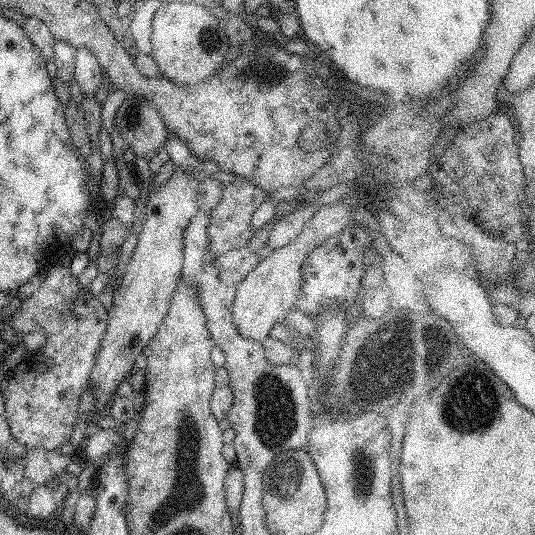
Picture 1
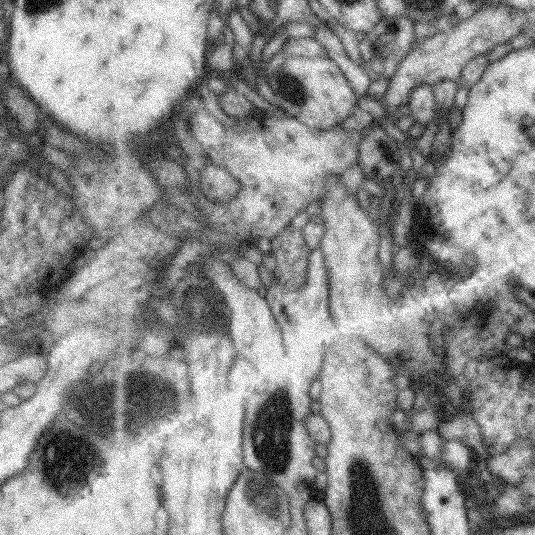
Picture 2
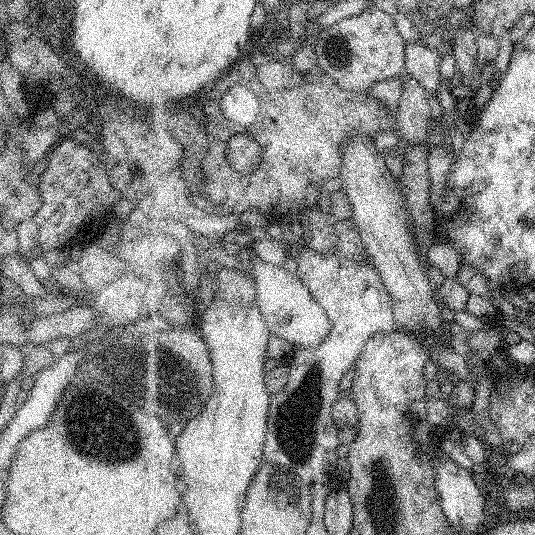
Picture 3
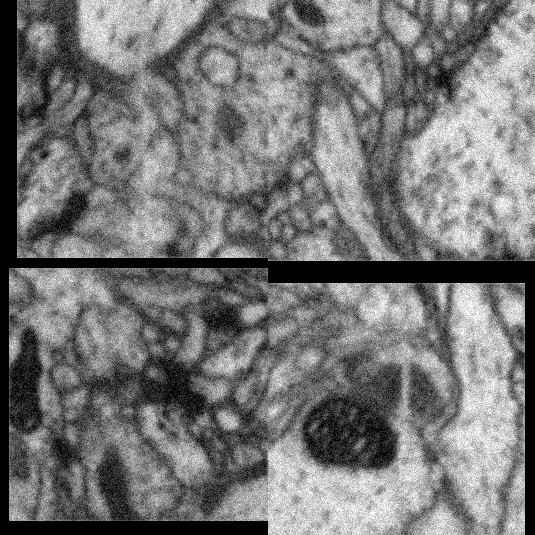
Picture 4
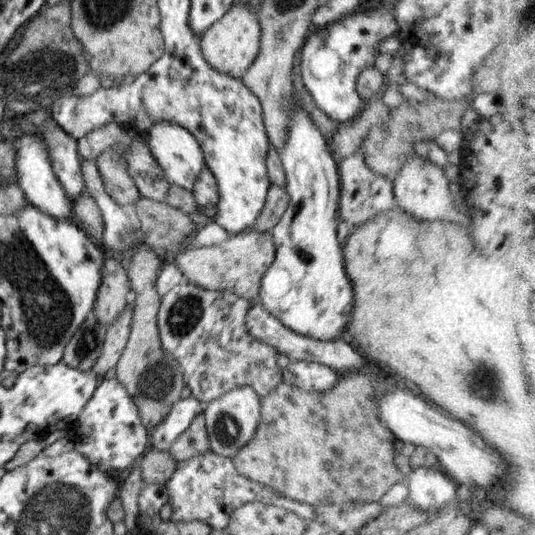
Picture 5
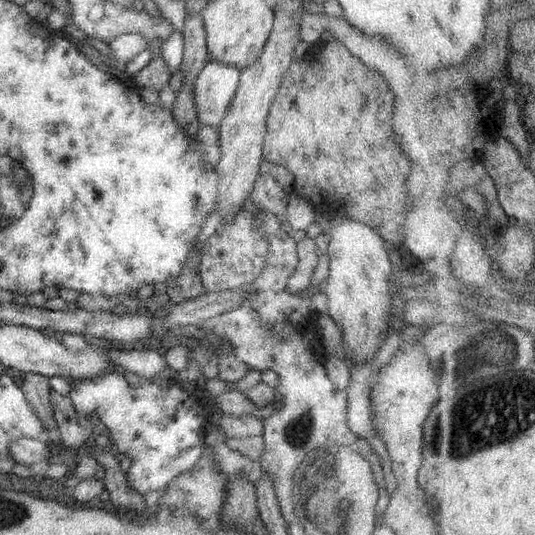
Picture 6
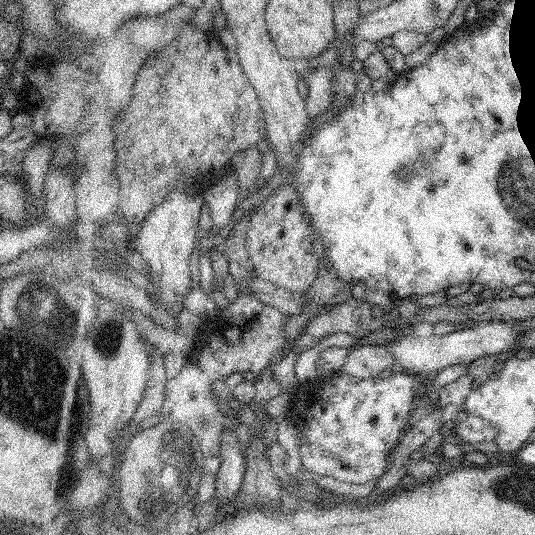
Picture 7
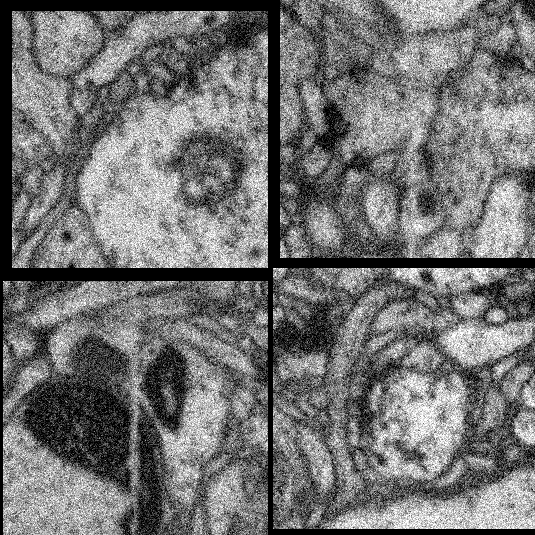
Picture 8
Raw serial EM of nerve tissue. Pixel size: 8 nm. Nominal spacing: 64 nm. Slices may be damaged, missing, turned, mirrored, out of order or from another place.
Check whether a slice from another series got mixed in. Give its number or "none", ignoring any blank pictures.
5

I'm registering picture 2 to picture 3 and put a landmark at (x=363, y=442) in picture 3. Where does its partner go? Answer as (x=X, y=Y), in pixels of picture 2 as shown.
(x=337, y=455)

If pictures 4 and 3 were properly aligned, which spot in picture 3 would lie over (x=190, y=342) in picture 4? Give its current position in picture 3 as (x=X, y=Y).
(x=465, y=378)

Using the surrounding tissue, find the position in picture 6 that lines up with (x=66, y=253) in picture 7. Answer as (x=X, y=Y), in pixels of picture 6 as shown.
(x=466, y=294)

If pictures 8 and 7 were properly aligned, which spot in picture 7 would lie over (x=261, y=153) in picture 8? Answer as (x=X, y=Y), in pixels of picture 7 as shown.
(x=474, y=146)

